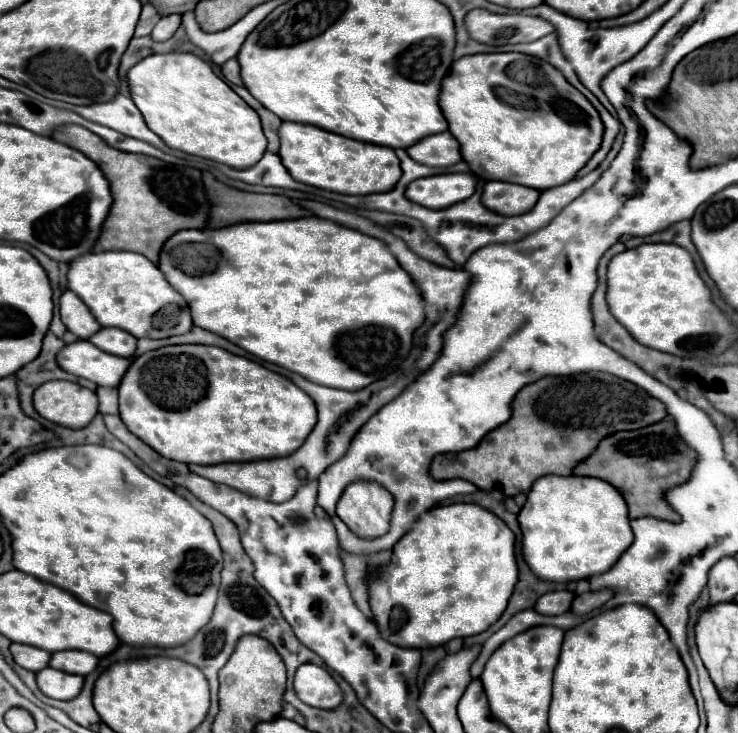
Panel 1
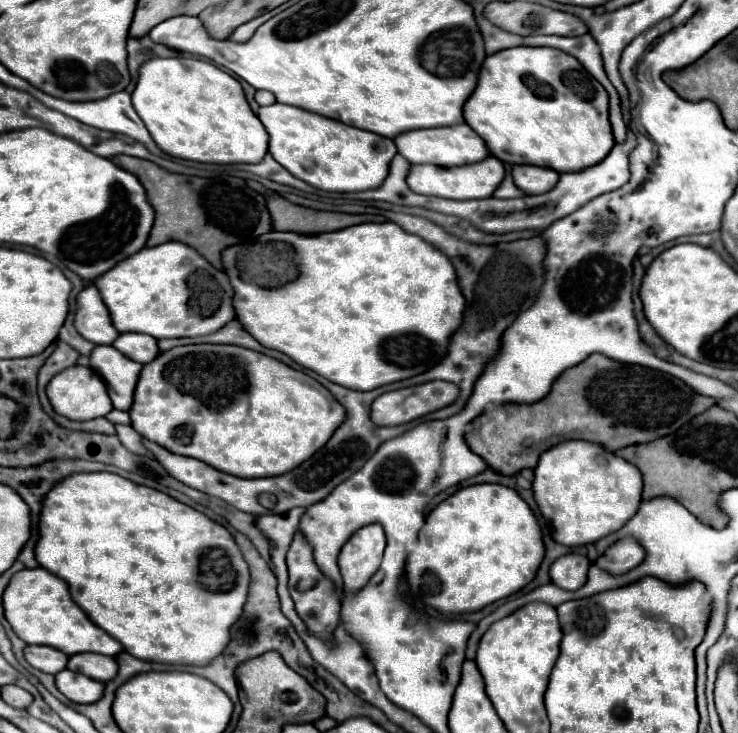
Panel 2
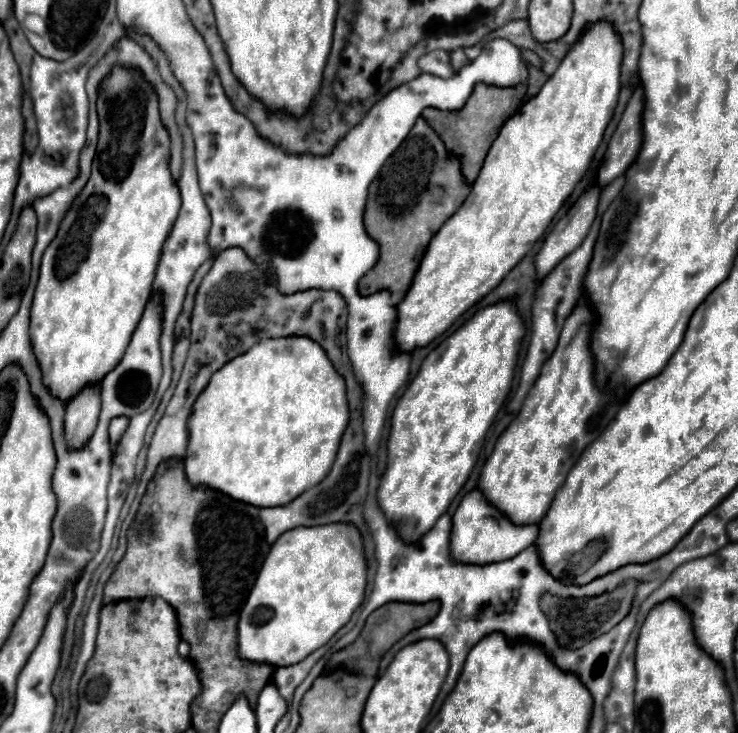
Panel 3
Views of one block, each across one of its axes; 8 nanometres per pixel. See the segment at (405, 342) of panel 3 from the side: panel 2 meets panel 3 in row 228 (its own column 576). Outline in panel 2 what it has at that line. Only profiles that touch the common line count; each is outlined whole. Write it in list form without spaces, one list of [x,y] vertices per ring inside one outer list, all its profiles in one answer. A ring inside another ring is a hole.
[[[564,440],[540,456],[532,490],[542,516],[554,526],[554,540],[566,546],[584,546],[620,530],[636,514],[642,500],[642,474],[602,444]]]

